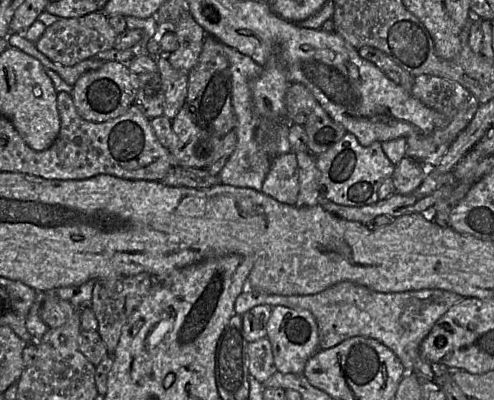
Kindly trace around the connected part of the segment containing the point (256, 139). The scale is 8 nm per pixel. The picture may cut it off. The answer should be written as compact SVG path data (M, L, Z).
M225 44L224 49L232 78L232 105L237 118L237 124L234 128L237 143L231 157L220 172L220 184L249 188L260 192L273 158L291 151L288 141L289 121L282 118L274 126L270 126L269 122L256 113L252 86L263 72L263 67L255 63L250 56L244 55Z

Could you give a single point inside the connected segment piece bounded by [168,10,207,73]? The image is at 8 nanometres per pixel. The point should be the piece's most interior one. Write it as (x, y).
(190, 35)

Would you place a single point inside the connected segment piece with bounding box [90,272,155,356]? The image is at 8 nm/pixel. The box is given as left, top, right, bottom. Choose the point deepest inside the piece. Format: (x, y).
(114, 299)

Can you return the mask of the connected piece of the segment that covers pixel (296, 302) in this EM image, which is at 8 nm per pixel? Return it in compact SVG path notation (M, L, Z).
M342 281L313 295L271 295L245 289L236 298L234 310L240 316L258 305L308 310L318 325L318 350L332 348L351 337L369 337L390 349L401 362L405 373L410 373L413 372L414 359L420 356L420 344L434 324L453 305L464 299L457 293L442 289L380 293L350 281Z

